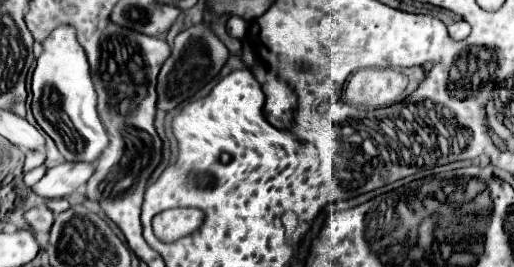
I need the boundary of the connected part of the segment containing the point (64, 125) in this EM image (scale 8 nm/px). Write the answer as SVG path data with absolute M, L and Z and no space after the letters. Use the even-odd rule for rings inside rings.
M59 25L41 43L43 53L33 71L33 115L39 127L57 143L67 161L93 163L107 149L109 137L97 115L97 93L89 75L85 51L77 41L77 31L71 25Z

